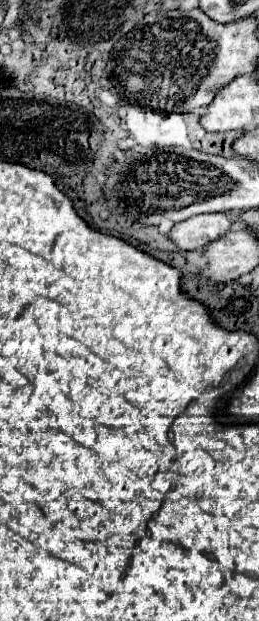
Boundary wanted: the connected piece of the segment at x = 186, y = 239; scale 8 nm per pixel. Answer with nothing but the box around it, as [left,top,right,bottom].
[169,213,239,251]

